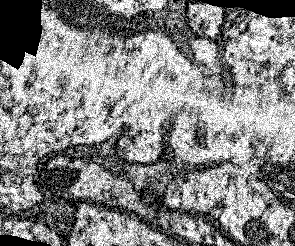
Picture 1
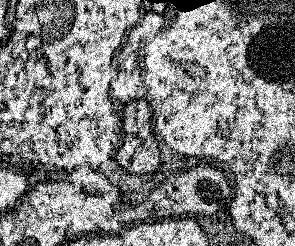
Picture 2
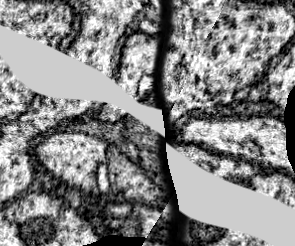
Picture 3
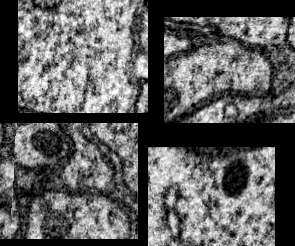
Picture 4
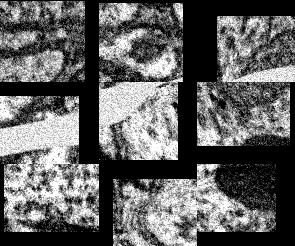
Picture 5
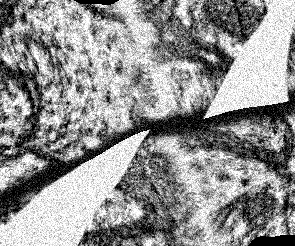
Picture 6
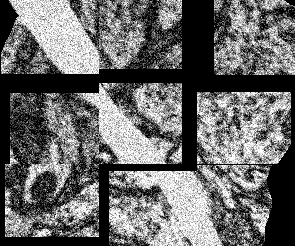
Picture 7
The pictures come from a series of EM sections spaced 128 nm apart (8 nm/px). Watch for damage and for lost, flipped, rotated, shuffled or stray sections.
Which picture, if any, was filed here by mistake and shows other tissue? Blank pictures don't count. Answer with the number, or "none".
none

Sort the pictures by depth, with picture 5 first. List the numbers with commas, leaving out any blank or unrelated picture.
5, 2, 1, 4, 7, 3, 6

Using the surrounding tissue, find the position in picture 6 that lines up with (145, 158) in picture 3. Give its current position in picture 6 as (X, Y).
(159, 209)

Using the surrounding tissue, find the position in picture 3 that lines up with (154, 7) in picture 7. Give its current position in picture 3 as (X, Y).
(216, 150)

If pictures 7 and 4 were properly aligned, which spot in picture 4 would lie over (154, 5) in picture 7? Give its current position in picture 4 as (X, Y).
(177, 57)

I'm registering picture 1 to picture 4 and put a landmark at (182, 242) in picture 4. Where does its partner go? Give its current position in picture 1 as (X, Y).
(62, 117)

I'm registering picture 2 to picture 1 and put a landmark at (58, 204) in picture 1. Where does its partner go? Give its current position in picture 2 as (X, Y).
(217, 224)

